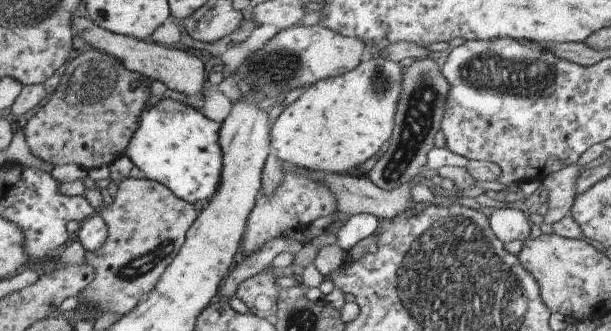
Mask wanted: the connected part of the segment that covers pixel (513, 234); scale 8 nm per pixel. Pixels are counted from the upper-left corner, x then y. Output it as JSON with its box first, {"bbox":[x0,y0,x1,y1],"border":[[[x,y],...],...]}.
{"bbox":[490,209,530,244],"border":[[[494,209],[490,215],[492,233],[504,244],[514,240],[524,241],[530,233],[527,215],[518,209]]]}

